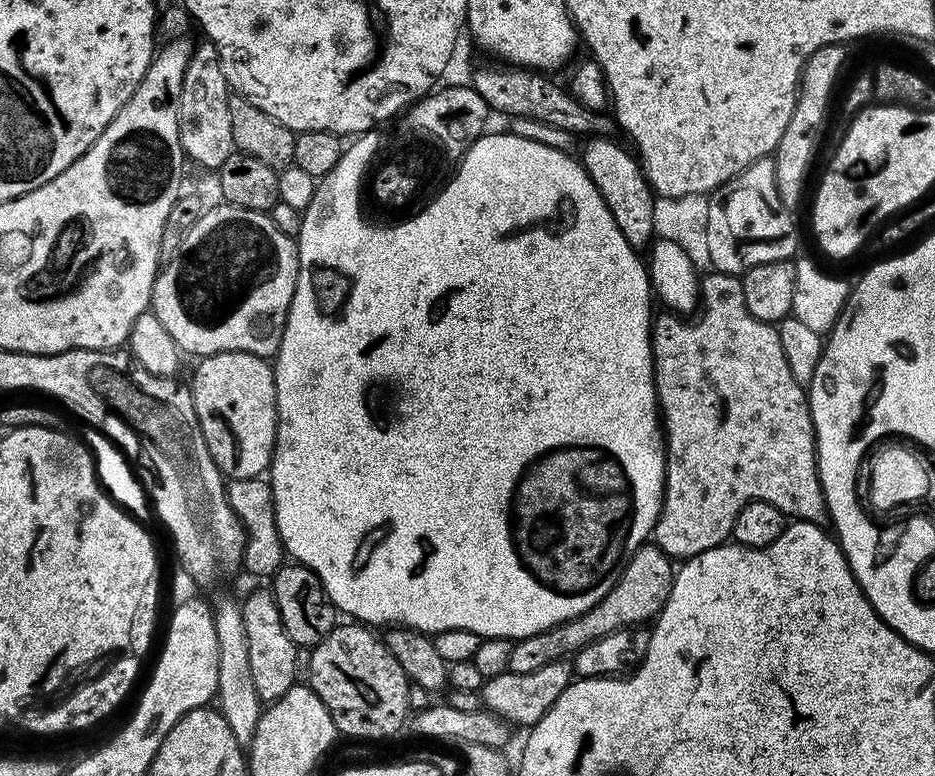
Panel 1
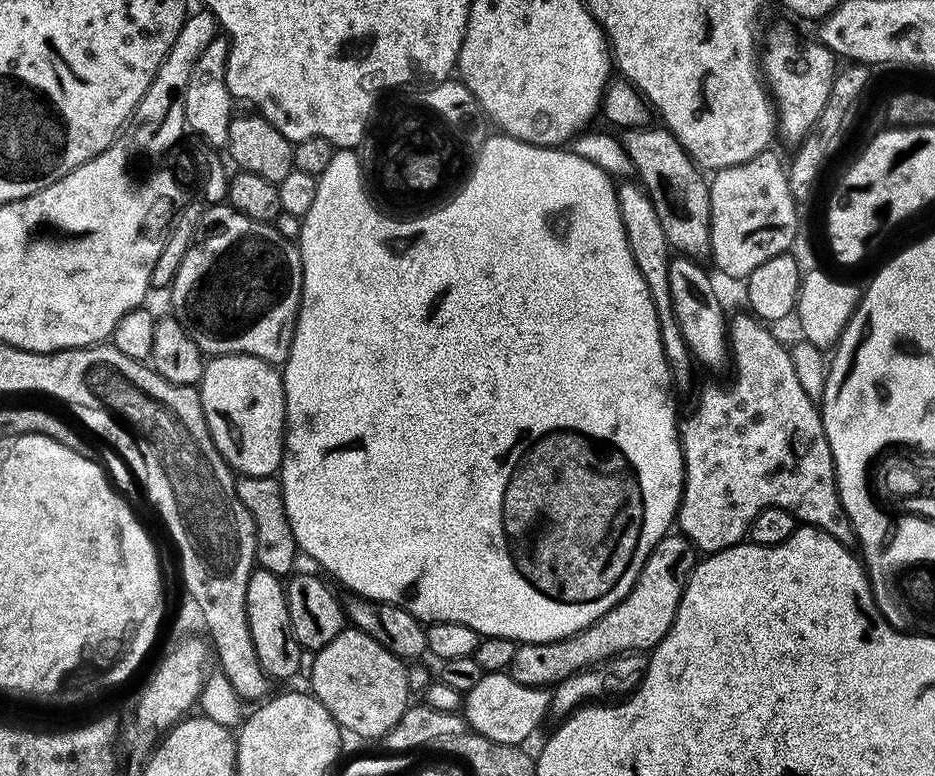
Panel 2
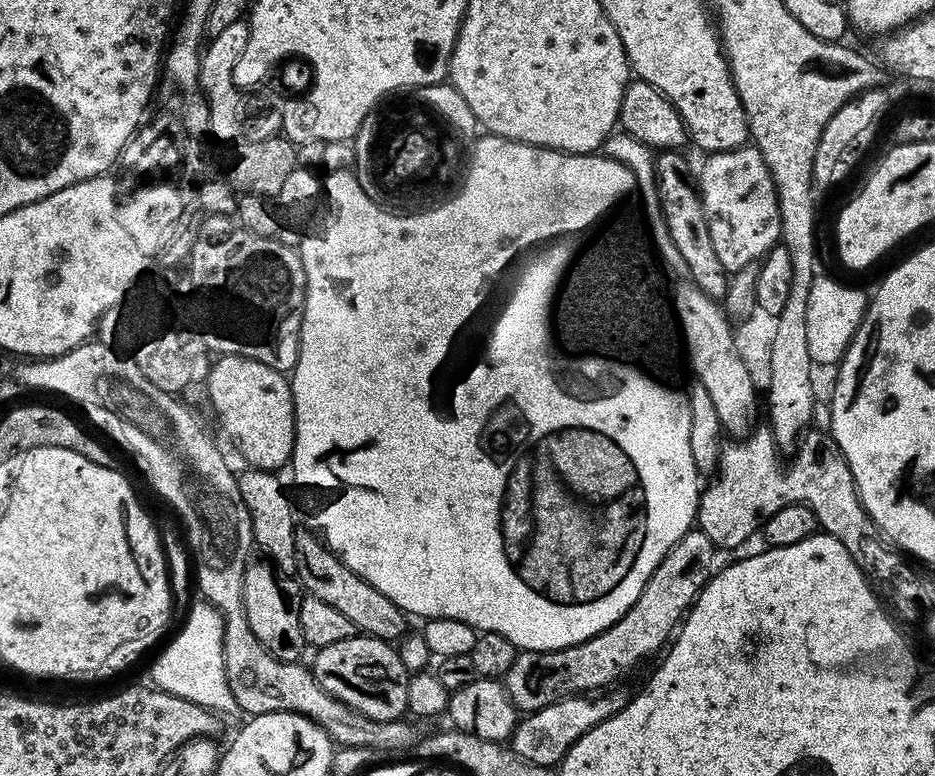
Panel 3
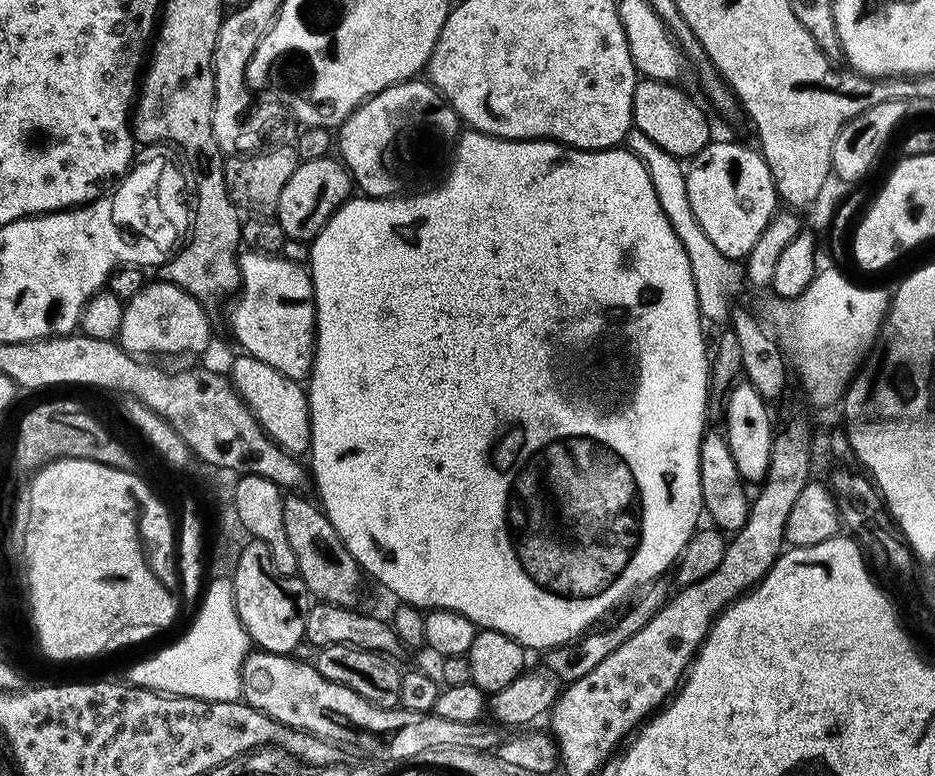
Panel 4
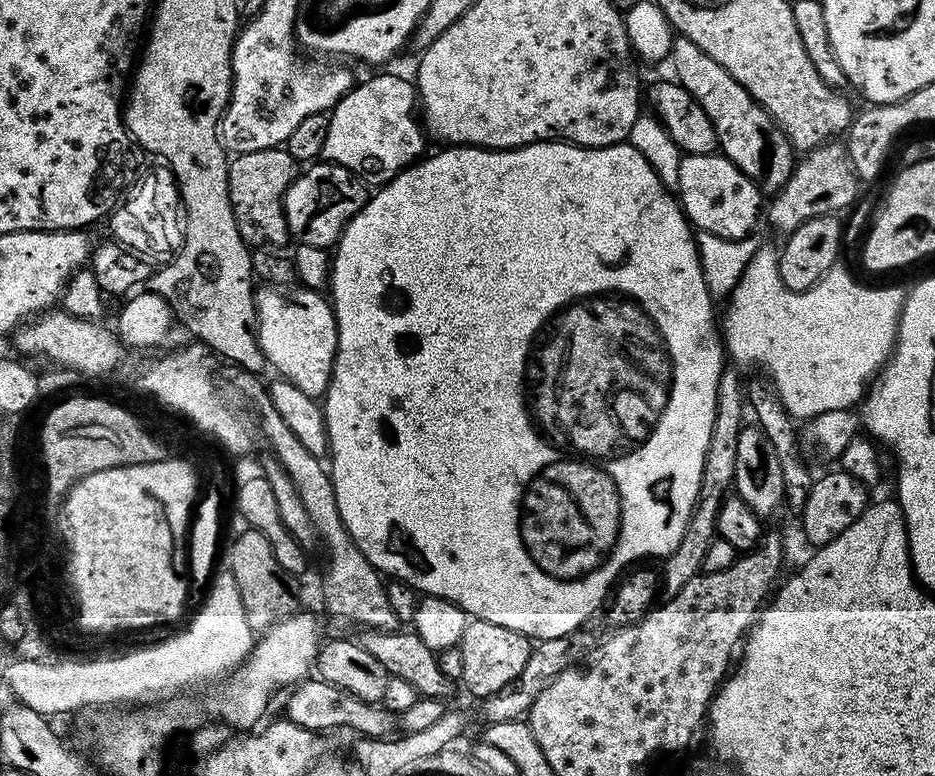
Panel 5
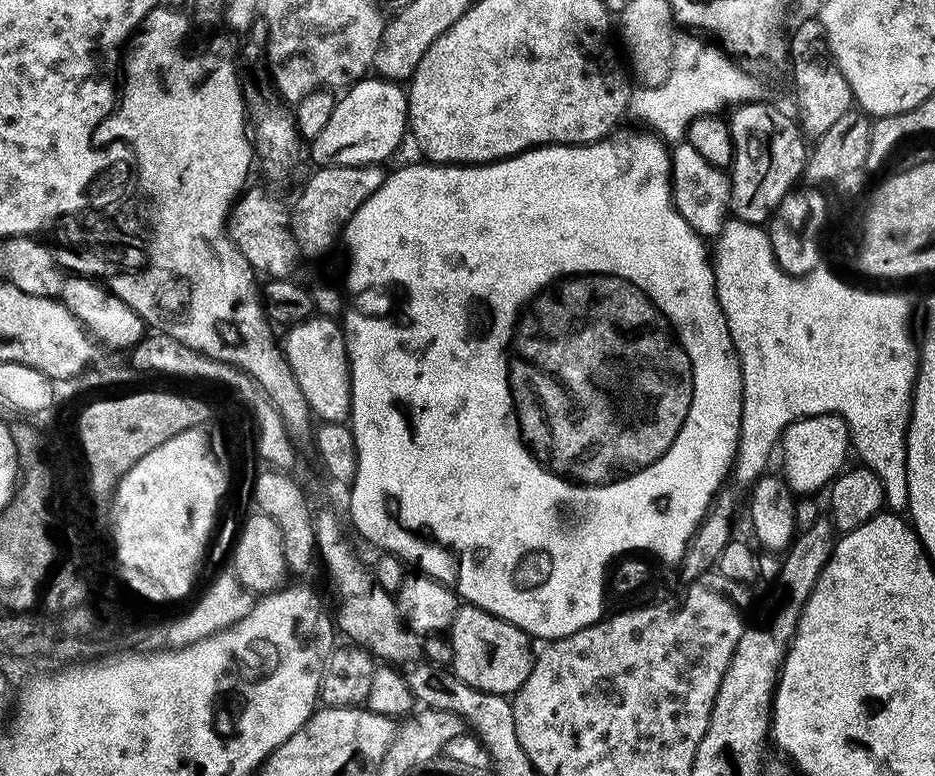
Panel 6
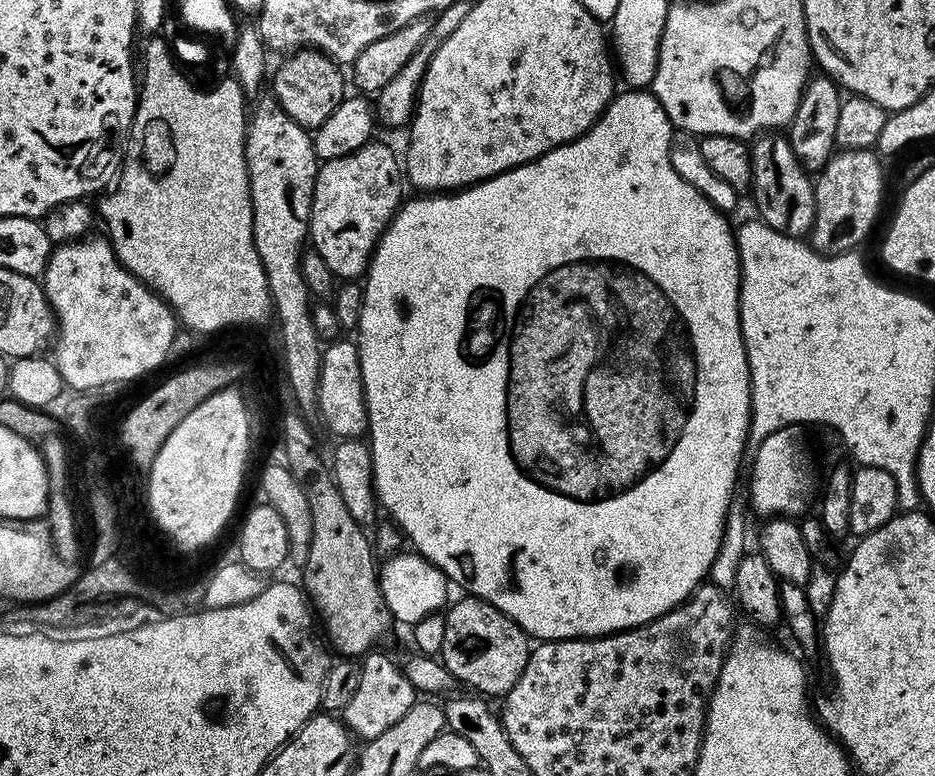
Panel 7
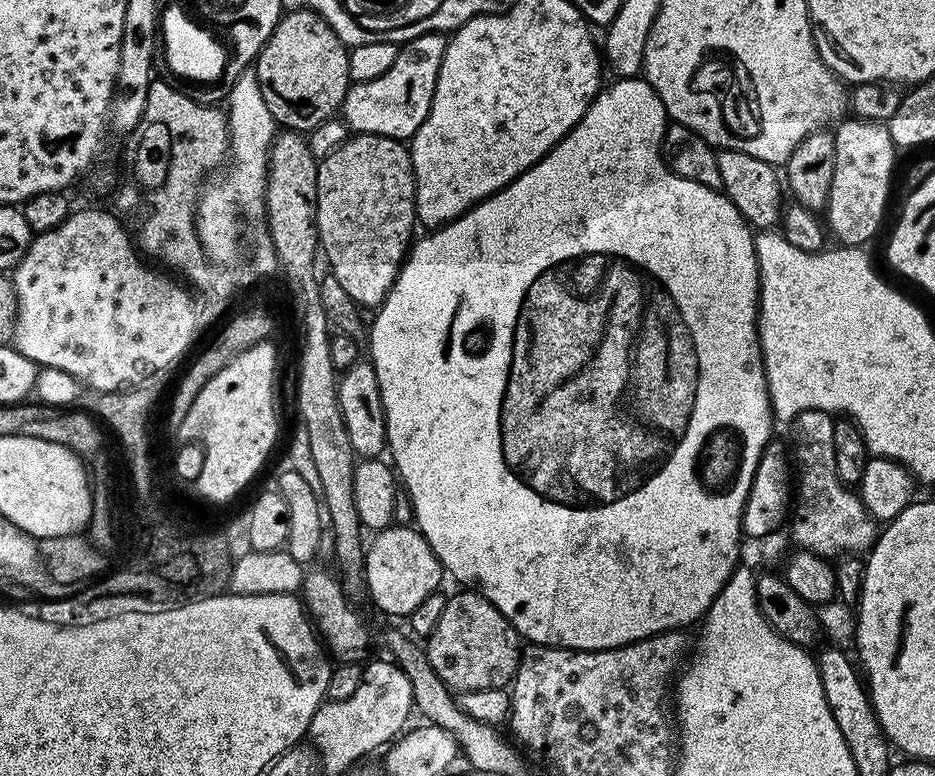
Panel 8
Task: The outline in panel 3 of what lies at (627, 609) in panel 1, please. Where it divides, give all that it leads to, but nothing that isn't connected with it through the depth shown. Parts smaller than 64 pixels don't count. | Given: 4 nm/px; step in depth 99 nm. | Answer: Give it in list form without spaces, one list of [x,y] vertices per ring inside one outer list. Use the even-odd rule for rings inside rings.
[[[693,526],[688,529],[686,534],[682,534],[682,538],[678,538],[678,542],[674,542],[674,546],[670,546],[670,550],[664,555],[662,562],[658,562],[654,574],[650,574],[646,586],[642,586],[642,594],[638,594],[638,602],[634,602],[634,606],[630,606],[630,610],[626,610],[626,614],[622,618],[618,618],[618,622],[614,622],[608,628],[603,628],[594,638],[569,648],[555,648],[549,652],[517,651],[514,666],[510,666],[510,670],[506,670],[506,674],[502,677],[504,689],[517,713],[537,712],[546,706],[557,704],[559,700],[565,700],[567,696],[607,689],[612,686],[607,686],[607,684],[614,683],[623,672],[630,671],[639,660],[656,651],[659,653],[669,643],[673,633],[677,631],[678,616],[676,620],[676,612],[687,613],[688,609],[692,607],[692,603],[696,601],[697,594],[712,579],[714,575],[712,559],[716,555],[718,555],[717,549],[710,542],[710,538],[706,538],[706,534],[701,528]]]

